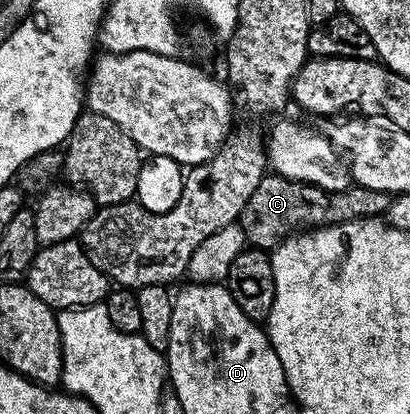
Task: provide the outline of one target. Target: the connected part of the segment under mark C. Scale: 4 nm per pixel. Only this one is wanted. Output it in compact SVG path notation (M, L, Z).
M265 174L257 190L253 190L253 198L245 202L245 210L239 215L237 223L247 235L250 247L273 250L300 230L328 228L334 224L382 217L391 201L392 197L381 190L350 186L343 192L326 192L316 185L289 180L278 174Z

